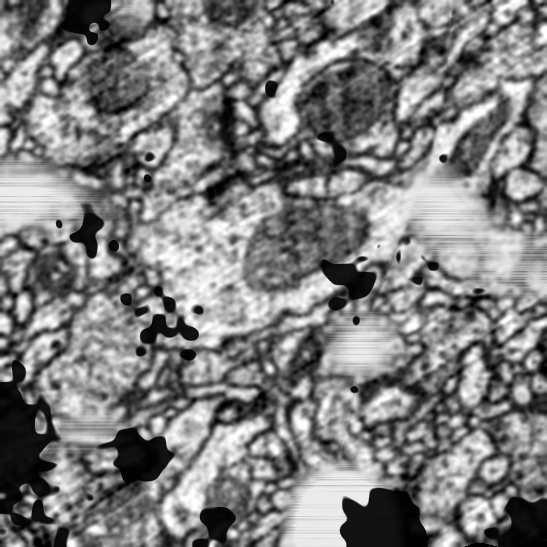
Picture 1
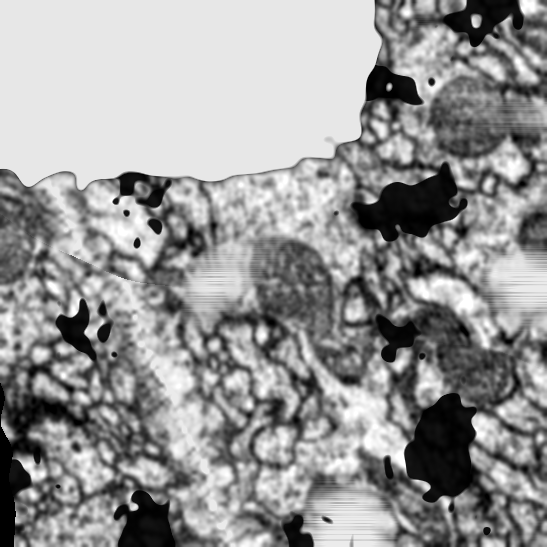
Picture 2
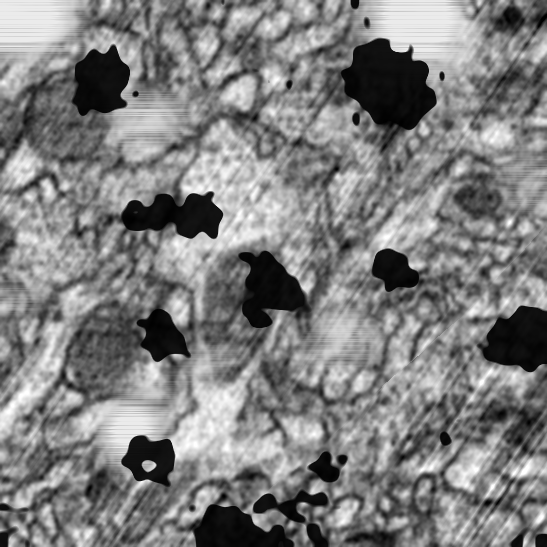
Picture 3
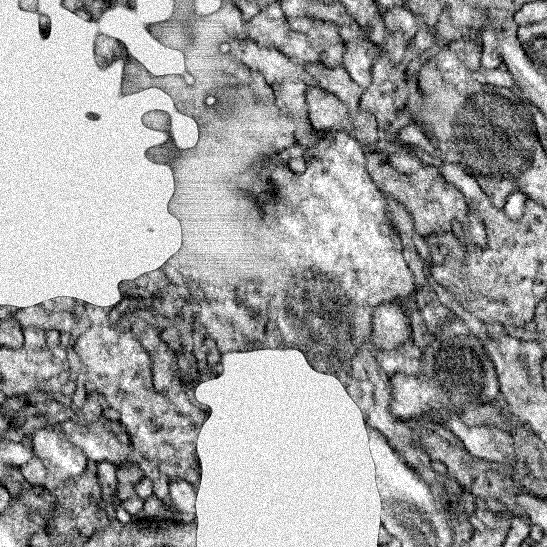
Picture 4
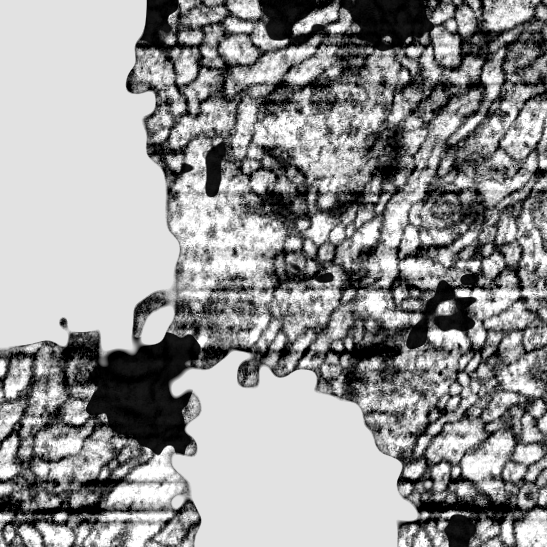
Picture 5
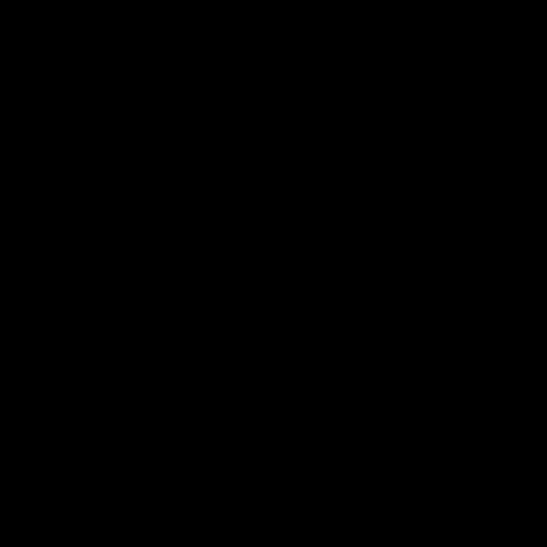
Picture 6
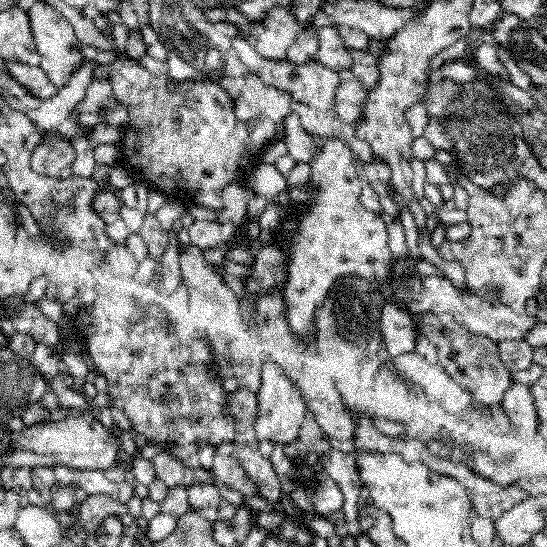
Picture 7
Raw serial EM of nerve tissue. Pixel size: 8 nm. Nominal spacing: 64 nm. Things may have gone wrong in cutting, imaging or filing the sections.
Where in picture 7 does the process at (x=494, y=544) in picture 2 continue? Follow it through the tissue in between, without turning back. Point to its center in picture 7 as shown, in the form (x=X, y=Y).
(x=517, y=526)

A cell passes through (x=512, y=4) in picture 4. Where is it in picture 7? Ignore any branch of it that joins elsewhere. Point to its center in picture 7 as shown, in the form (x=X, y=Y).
(x=404, y=68)

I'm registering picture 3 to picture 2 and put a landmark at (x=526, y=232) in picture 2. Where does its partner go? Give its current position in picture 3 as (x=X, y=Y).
(x=9, y=235)

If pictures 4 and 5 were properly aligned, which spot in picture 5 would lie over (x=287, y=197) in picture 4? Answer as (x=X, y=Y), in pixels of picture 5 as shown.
(x=259, y=197)

